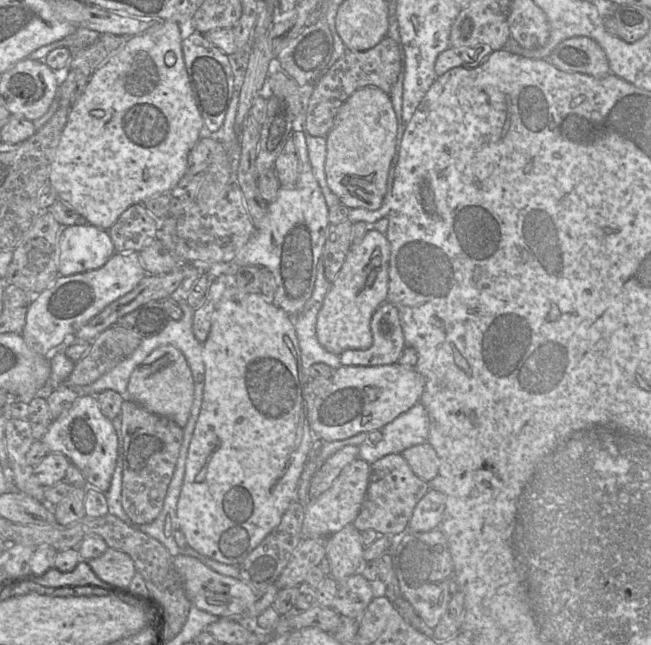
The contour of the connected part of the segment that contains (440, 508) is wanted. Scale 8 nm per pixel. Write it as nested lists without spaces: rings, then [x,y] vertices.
[[[430,489],[417,503],[410,518],[407,532],[428,532],[436,529],[442,522],[446,507],[446,496]]]

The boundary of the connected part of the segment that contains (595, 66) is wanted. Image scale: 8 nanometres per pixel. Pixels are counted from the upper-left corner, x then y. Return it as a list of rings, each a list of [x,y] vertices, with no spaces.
[[[574,36],[560,42],[546,58],[555,67],[603,78],[610,74],[606,55],[600,45],[586,36]]]

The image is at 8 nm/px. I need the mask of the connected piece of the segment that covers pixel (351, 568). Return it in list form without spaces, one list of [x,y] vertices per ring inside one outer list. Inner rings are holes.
[[[352,524],[327,537],[325,542],[326,559],[330,565],[330,576],[338,583],[359,573],[364,563],[364,546],[361,532]]]

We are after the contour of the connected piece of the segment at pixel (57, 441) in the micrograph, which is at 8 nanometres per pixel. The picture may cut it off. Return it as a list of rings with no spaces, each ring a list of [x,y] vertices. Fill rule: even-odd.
[[[81,394],[69,411],[53,421],[40,441],[46,444],[50,453],[65,455],[82,472],[88,487],[94,487],[103,493],[108,491],[116,468],[119,444],[113,423],[102,414],[96,395]]]

